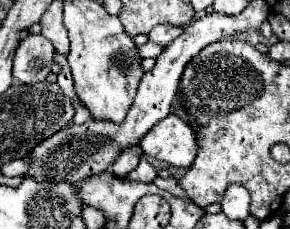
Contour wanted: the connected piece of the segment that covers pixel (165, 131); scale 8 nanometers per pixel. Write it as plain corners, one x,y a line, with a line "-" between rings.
169,114
157,122
141,140
139,146
151,158
165,162
167,166
187,168
197,156
195,132
179,116

